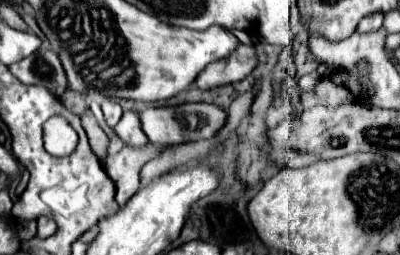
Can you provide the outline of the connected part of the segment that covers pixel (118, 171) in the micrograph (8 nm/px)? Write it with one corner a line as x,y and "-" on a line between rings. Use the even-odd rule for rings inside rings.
96,109
96,119
110,139
106,157
102,159
102,165
108,173
108,177
116,185
115,199
118,201
118,205
122,207
140,189
140,169
142,169
142,165
148,159
156,157
164,147
148,143
142,149
134,149
130,145
122,145
122,141
118,141
118,137
114,135
114,131
104,123
102,113
98,109

